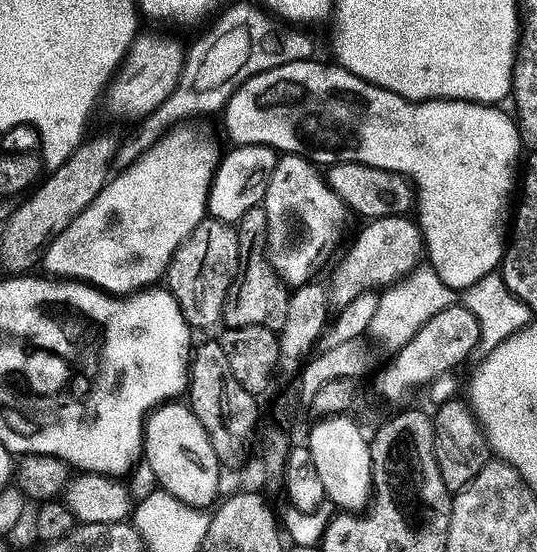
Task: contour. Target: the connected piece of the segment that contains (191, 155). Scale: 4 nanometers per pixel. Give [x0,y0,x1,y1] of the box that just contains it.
[43,125,221,296]

